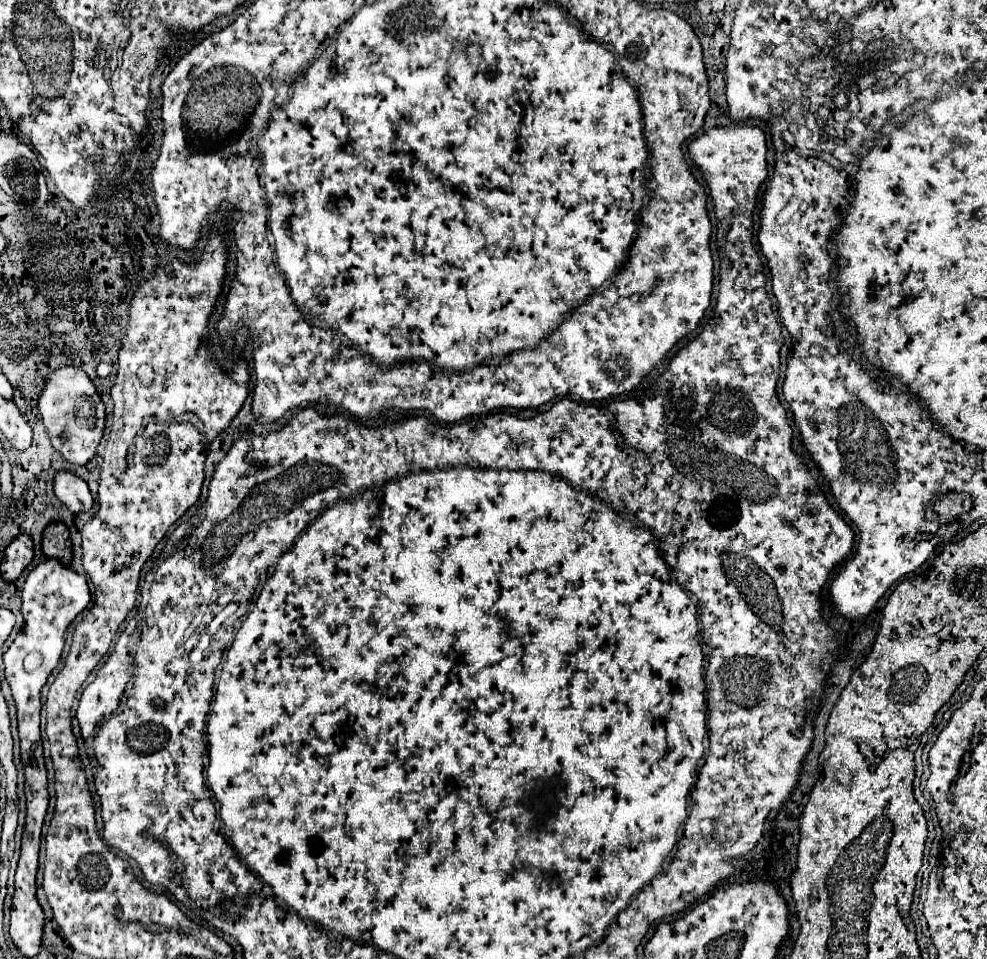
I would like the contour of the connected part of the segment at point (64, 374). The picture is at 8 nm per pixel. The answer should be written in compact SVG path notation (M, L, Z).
M65 365L47 375L45 387L39 393L39 413L49 431L53 447L75 465L85 465L97 451L105 429L105 405L83 369Z

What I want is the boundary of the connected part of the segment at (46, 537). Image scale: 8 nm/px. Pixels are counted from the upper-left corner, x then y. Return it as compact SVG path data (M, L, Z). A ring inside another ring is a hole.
M49 523L47 529L43 531L43 553L45 557L55 557L63 565L71 563L73 547L71 547L71 537L69 529L65 523Z

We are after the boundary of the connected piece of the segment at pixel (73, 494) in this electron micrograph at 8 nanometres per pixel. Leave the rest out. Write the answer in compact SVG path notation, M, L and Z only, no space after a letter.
M59 471L53 477L53 491L71 513L89 511L93 507L93 497L87 483L69 471Z

